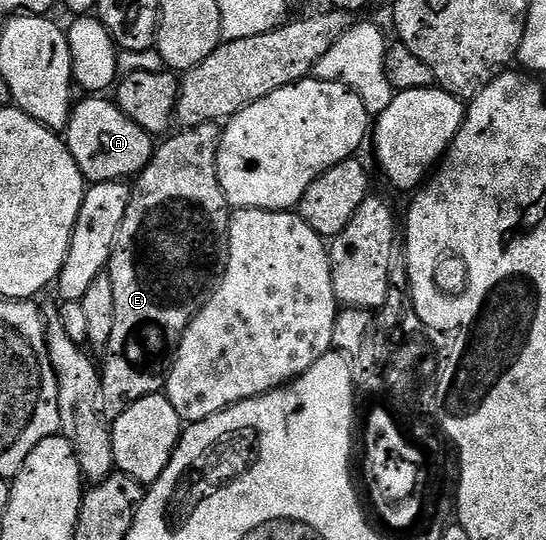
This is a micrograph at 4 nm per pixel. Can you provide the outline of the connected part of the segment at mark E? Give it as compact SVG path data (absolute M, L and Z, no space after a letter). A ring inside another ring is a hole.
M216 122L201 124L198 127L187 127L170 134L164 141L156 144L153 159L145 166L144 171L135 179L133 199L127 205L127 217L123 217L123 225L119 225L117 240L113 246L113 256L109 259L107 273L111 277L111 285L115 288L115 329L111 329L111 341L103 348L105 364L100 364L101 372L101 406L110 420L118 419L126 409L127 401L143 401L143 397L160 395L165 390L165 382L173 367L173 359L177 356L179 345L183 341L183 333L189 322L201 311L201 307L213 295L214 289L221 284L221 278L229 256L229 216L231 208L225 199L223 189L217 176L217 154L221 144L222 128Z

